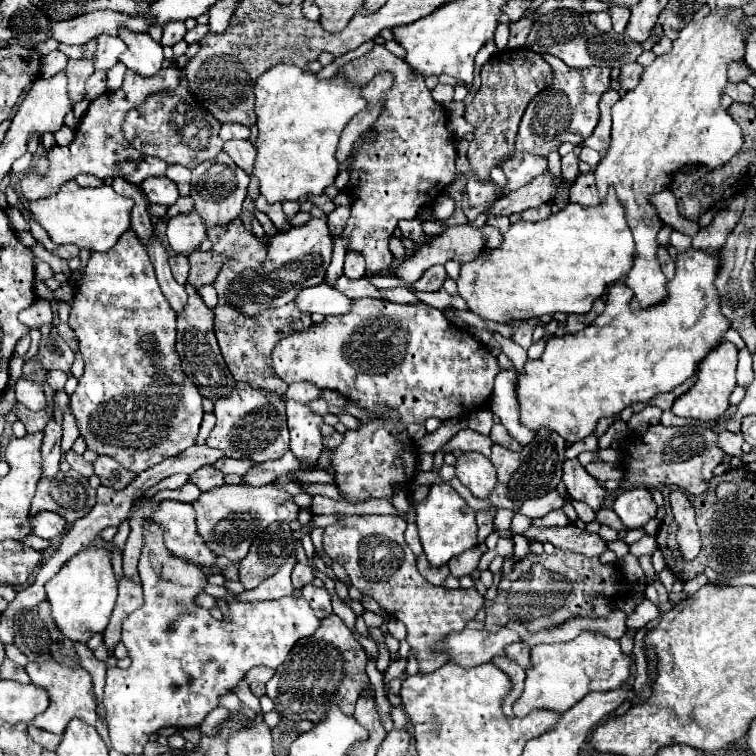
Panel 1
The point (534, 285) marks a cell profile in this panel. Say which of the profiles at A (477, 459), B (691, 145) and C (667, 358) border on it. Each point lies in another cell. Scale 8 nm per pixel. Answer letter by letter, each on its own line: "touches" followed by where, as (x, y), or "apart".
A: apart
B: touches (627, 223)
C: touches (611, 284)

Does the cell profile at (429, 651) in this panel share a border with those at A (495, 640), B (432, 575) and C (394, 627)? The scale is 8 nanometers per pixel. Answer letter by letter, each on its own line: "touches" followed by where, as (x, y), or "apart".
A: touches (444, 640)
B: touches (425, 577)
C: touches (403, 623)

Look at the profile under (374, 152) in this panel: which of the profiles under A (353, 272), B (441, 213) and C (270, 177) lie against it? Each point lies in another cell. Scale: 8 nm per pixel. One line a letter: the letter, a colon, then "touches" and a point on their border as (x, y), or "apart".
A: touches (362, 258)
B: touches (437, 198)
C: touches (351, 78)

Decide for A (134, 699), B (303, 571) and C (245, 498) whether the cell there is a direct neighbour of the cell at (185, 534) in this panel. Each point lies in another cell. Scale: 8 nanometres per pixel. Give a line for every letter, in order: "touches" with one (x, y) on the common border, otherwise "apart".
A: touches (167, 546)
B: apart
C: touches (200, 533)

